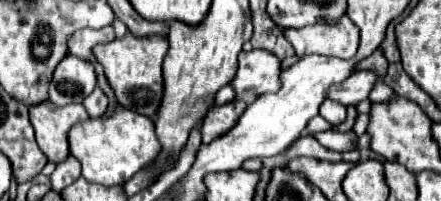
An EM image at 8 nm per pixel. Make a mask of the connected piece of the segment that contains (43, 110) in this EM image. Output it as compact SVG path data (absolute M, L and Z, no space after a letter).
M47 100L47 104L35 104L33 108L29 108L29 122L35 130L35 140L47 160L55 164L63 162L69 156L69 128L87 118L89 114L83 104L55 106Z

